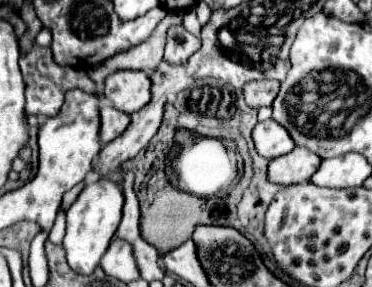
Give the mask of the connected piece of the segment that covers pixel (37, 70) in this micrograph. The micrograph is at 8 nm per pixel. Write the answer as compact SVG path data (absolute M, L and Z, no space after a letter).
M34 45L28 55L20 57L20 69L26 81L26 115L44 115L54 117L60 113L60 107L64 105L64 95L70 89L82 89L84 93L100 95L96 83L82 71L72 67L60 67L52 61L50 47L38 47Z

